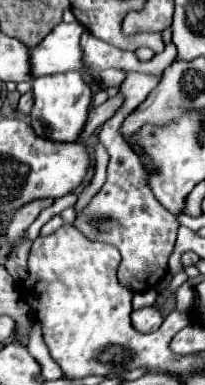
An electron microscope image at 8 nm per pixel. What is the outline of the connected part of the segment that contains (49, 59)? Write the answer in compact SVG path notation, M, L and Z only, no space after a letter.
M60 23L46 39L30 49L30 77L54 75L70 69L82 69L80 23Z

